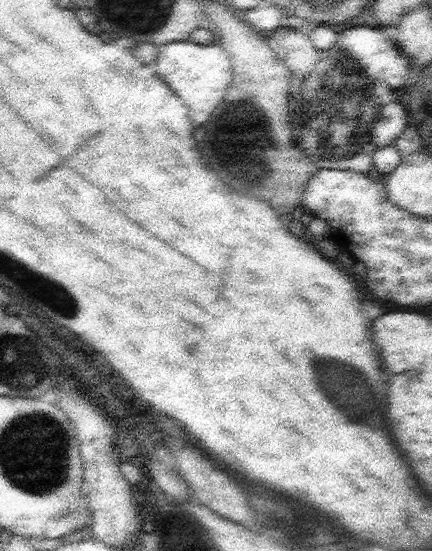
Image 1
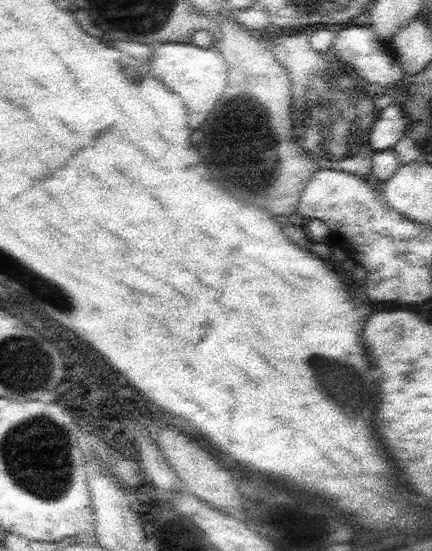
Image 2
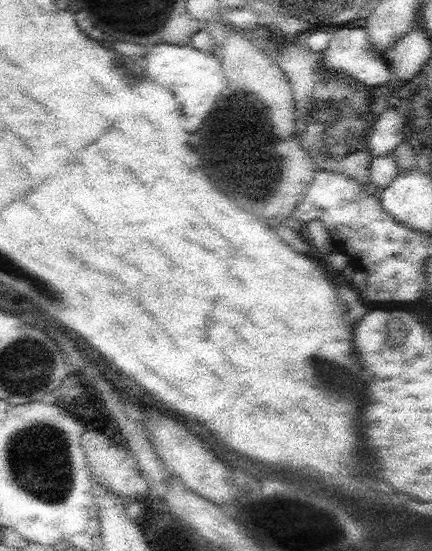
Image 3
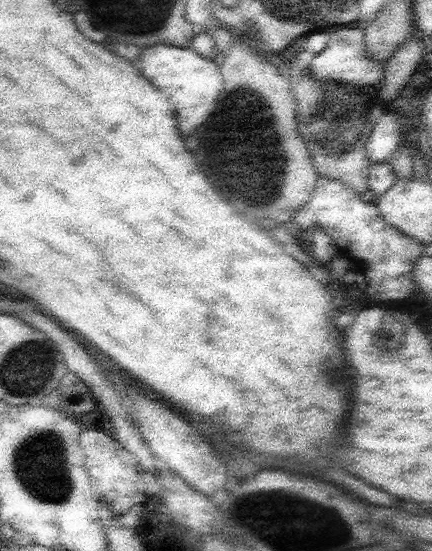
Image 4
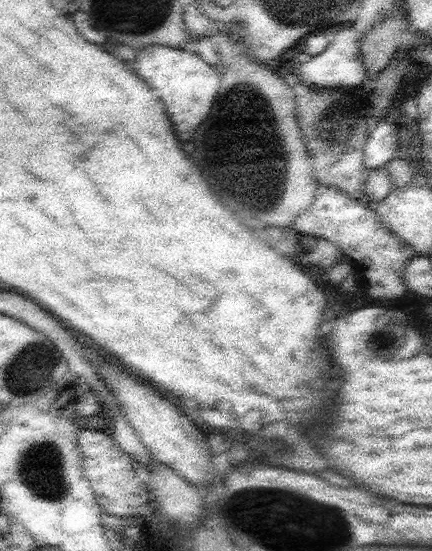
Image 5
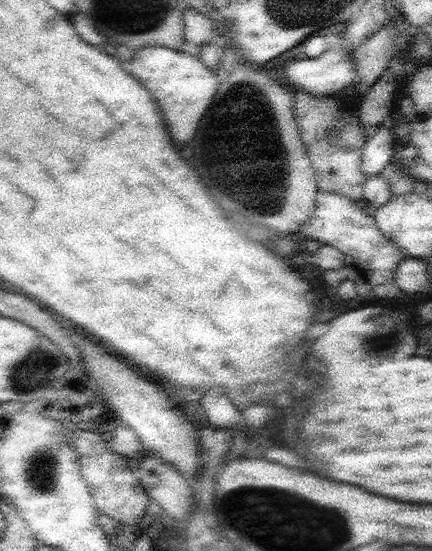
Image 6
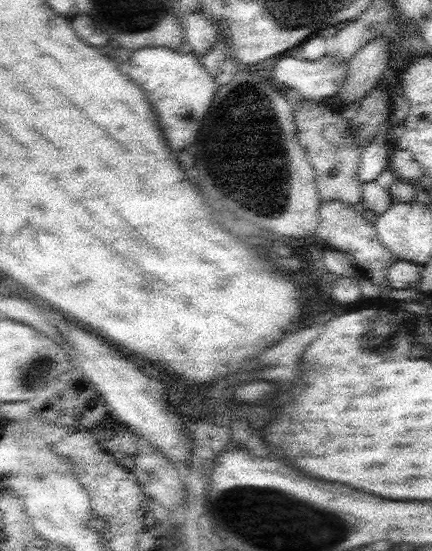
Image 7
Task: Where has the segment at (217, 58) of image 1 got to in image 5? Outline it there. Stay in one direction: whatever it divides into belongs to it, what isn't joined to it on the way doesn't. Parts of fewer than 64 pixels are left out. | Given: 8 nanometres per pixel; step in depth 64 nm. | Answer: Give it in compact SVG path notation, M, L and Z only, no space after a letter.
M149 46L137 52L137 60L133 62L137 68L137 74L151 84L153 90L157 90L159 100L167 106L167 114L171 116L173 130L181 142L191 138L195 128L207 120L207 114L211 112L211 106L217 98L217 92L221 88L221 74L215 66L209 66L203 62L195 50L189 48L167 48L167 46Z

